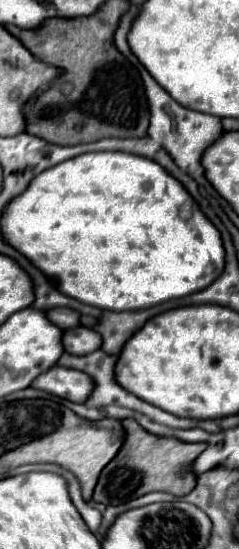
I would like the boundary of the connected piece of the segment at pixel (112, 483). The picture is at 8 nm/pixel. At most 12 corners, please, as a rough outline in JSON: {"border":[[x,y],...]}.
{"border":[[124,419],[124,443],[92,499],[182,497],[204,443],[156,437]]}

